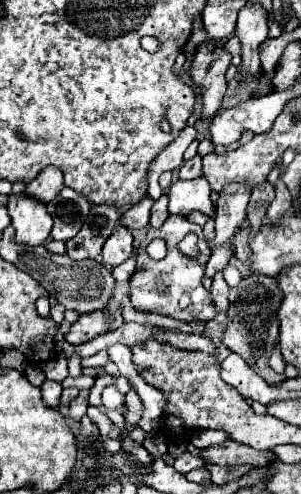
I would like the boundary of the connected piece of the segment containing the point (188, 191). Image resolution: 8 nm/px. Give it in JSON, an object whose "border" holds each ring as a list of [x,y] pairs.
{"border":[[[203,176],[195,180],[179,180],[167,192],[169,214],[189,216],[189,212],[199,210],[209,218],[215,218],[215,204],[211,202],[209,194],[211,194],[209,182]]]}

